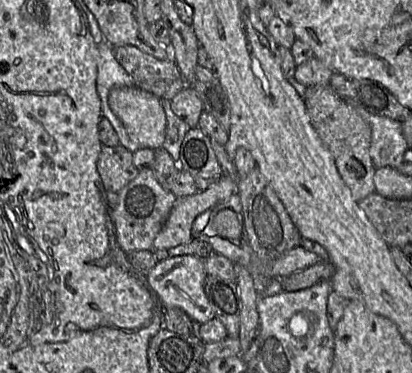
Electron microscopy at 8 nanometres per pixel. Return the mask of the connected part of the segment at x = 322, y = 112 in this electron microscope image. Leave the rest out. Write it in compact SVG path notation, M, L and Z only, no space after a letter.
M330 85L307 87L303 99L312 126L324 146L331 152L337 170L349 187L353 198L359 202L374 193L376 167L370 156L371 128L369 124Z

